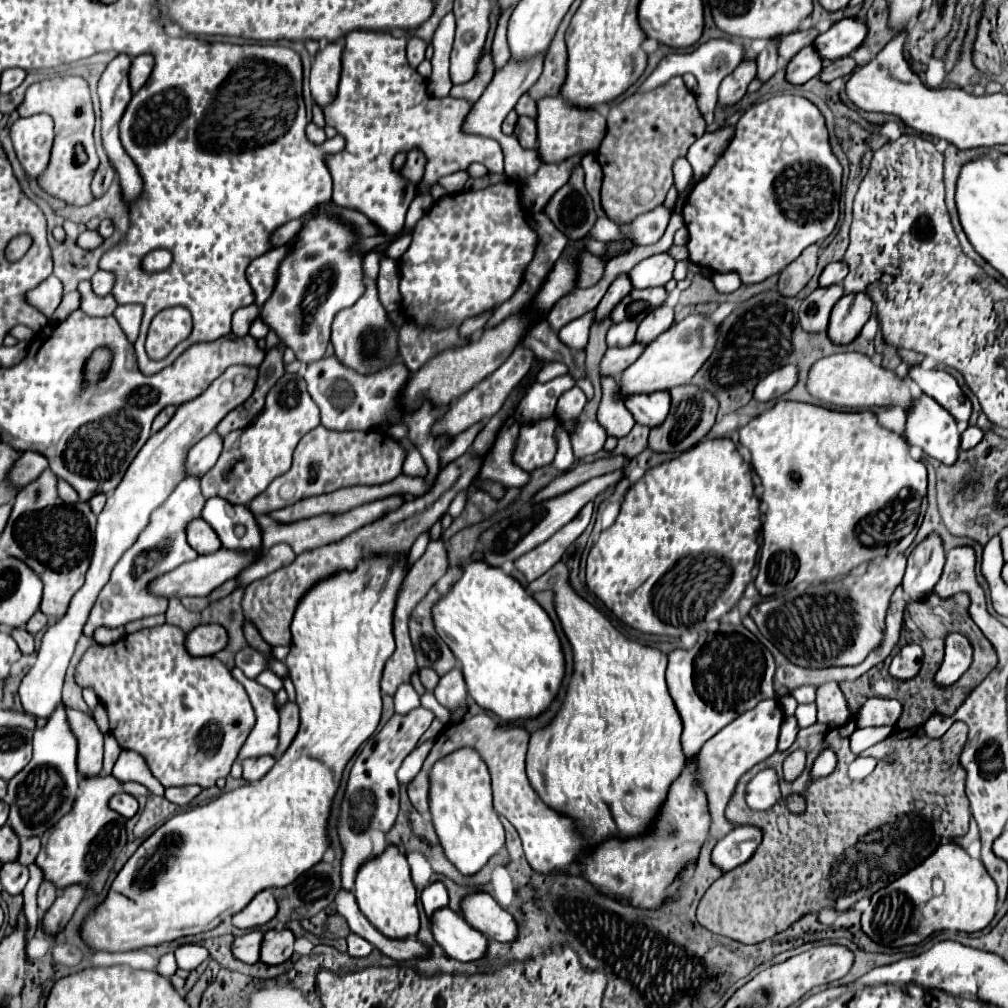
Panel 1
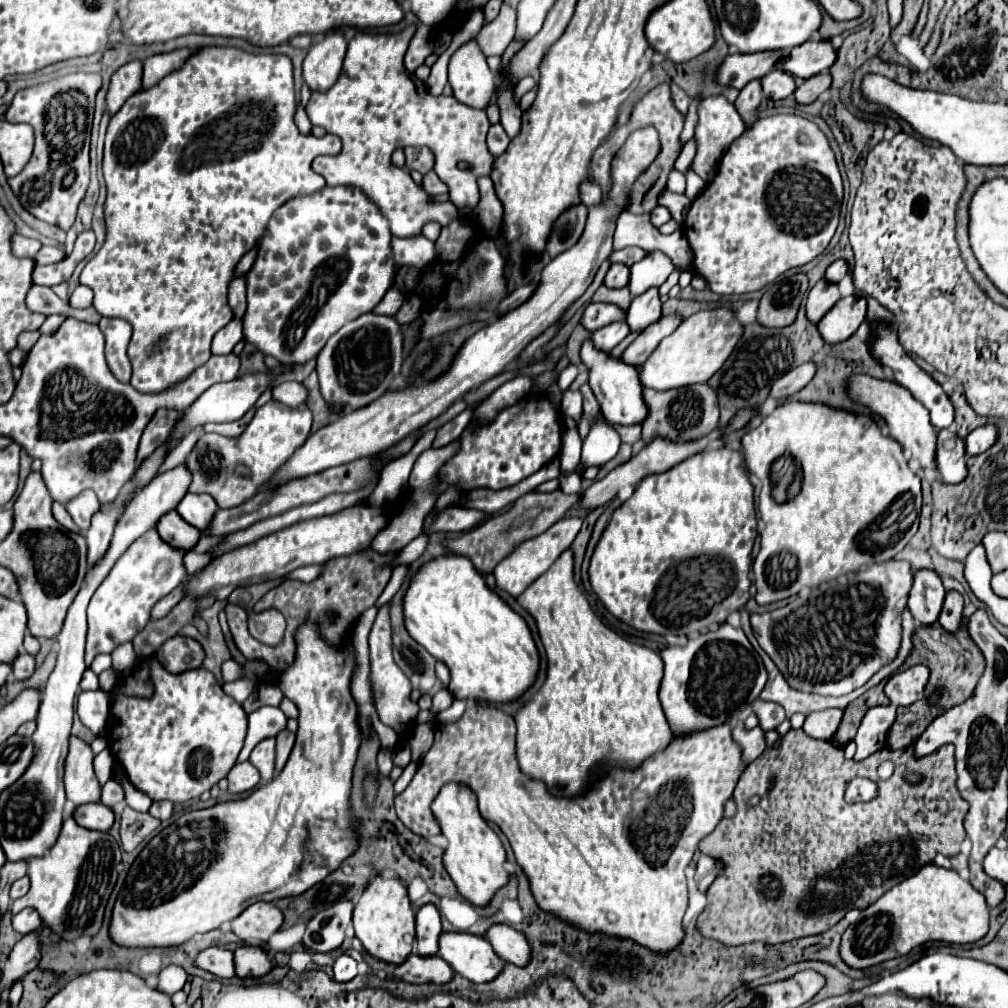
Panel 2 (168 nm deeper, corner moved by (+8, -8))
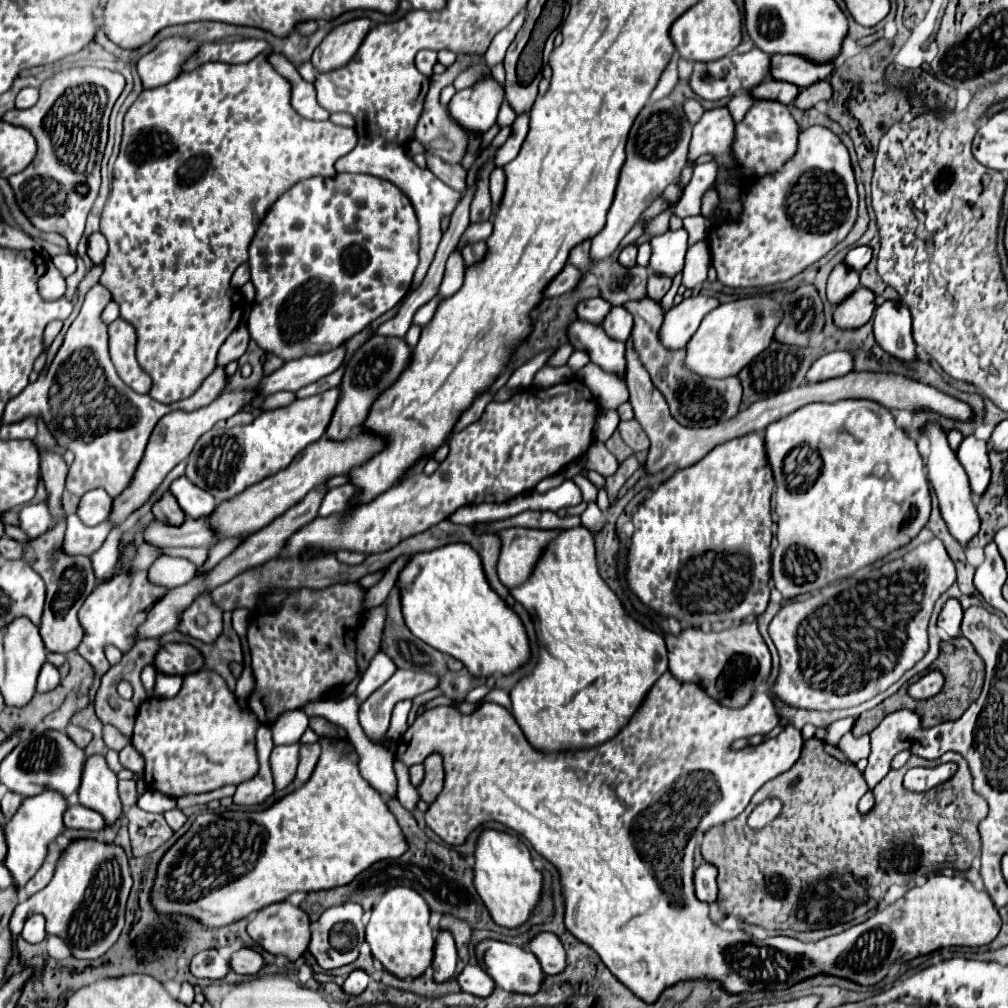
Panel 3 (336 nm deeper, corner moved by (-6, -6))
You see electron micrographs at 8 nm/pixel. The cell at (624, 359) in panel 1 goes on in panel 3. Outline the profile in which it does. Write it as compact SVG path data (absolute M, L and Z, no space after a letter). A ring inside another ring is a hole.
M696 295L684 299L680 305L674 305L666 317L664 325L660 329L660 341L662 345L668 345L668 349L682 349L692 339L696 329L700 327L702 319L720 305L716 297L708 295Z

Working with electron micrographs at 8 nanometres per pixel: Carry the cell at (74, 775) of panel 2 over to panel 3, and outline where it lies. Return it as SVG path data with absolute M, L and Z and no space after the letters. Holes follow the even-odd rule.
M92 755L86 759L78 801L88 809L98 811L104 817L106 827L112 827L122 815L122 803L118 799L116 785L116 773L110 771L102 755Z

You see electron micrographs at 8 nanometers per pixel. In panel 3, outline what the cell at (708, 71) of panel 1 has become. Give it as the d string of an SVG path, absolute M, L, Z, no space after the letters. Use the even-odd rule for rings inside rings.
M715 188L708 189L702 198L702 216L709 218L719 205L719 196Z

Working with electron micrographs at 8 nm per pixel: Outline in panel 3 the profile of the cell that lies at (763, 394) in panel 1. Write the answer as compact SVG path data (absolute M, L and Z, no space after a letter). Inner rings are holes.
M832 351L824 357L820 357L808 371L808 383L824 381L824 379L834 379L848 375L854 369L854 357L848 351Z

